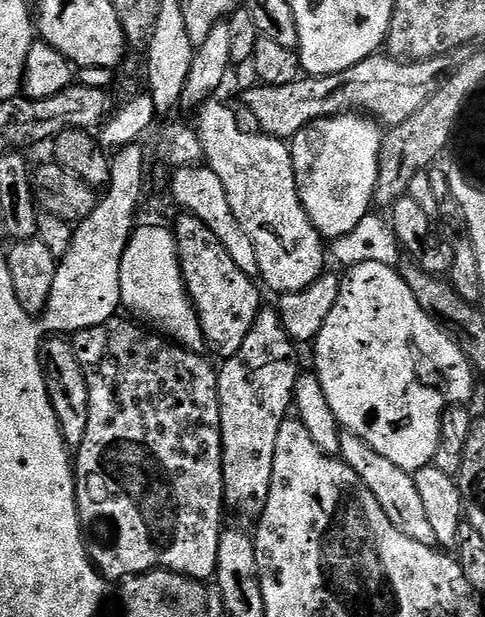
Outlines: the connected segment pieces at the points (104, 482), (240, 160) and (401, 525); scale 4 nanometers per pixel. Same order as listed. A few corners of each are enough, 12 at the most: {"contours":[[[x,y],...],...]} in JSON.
{"contours":[[[113,318],[71,341],[103,579],[216,575],[218,372]],[[213,98],[194,130],[275,294],[326,271],[291,147]],[[341,431],[339,459],[406,538],[436,544],[413,473]]]}

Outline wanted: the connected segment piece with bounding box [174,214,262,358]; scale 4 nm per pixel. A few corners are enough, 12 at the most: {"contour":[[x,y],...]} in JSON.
{"contour":[[206,222],[174,223],[205,345],[238,354],[261,289]]}

